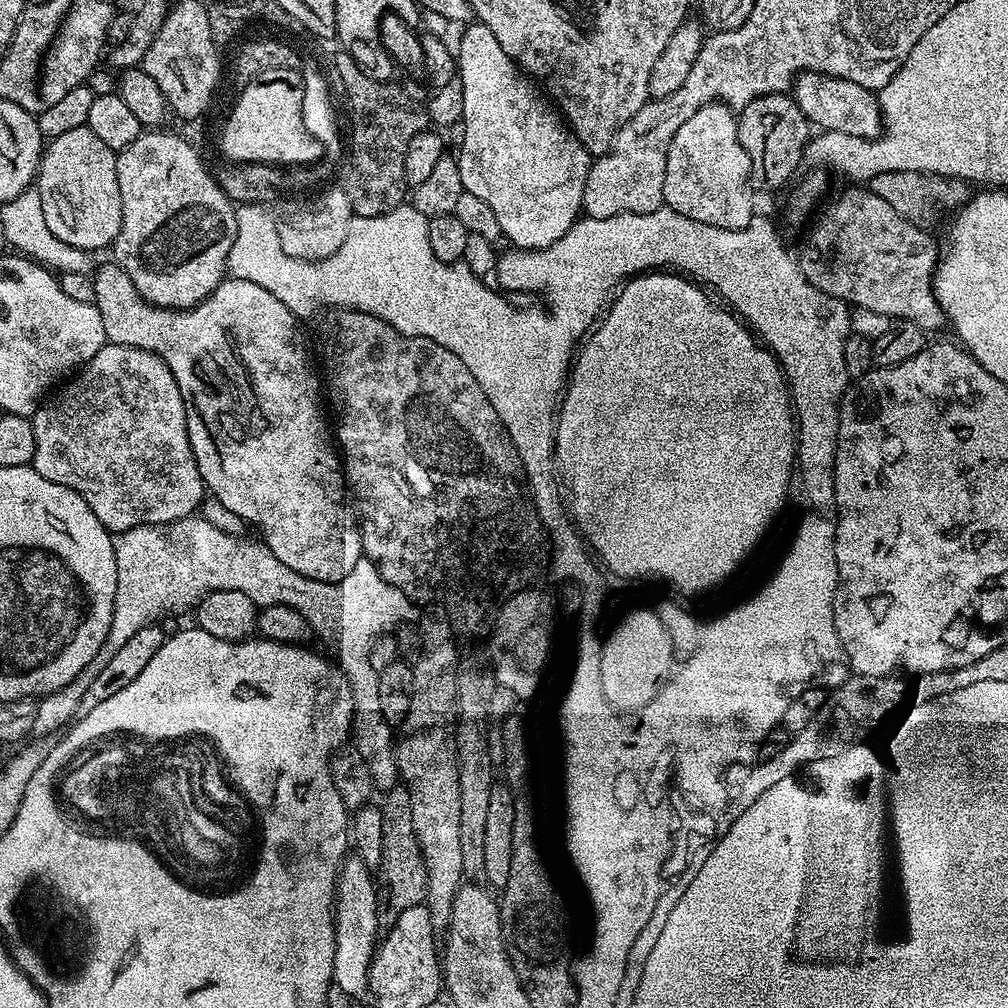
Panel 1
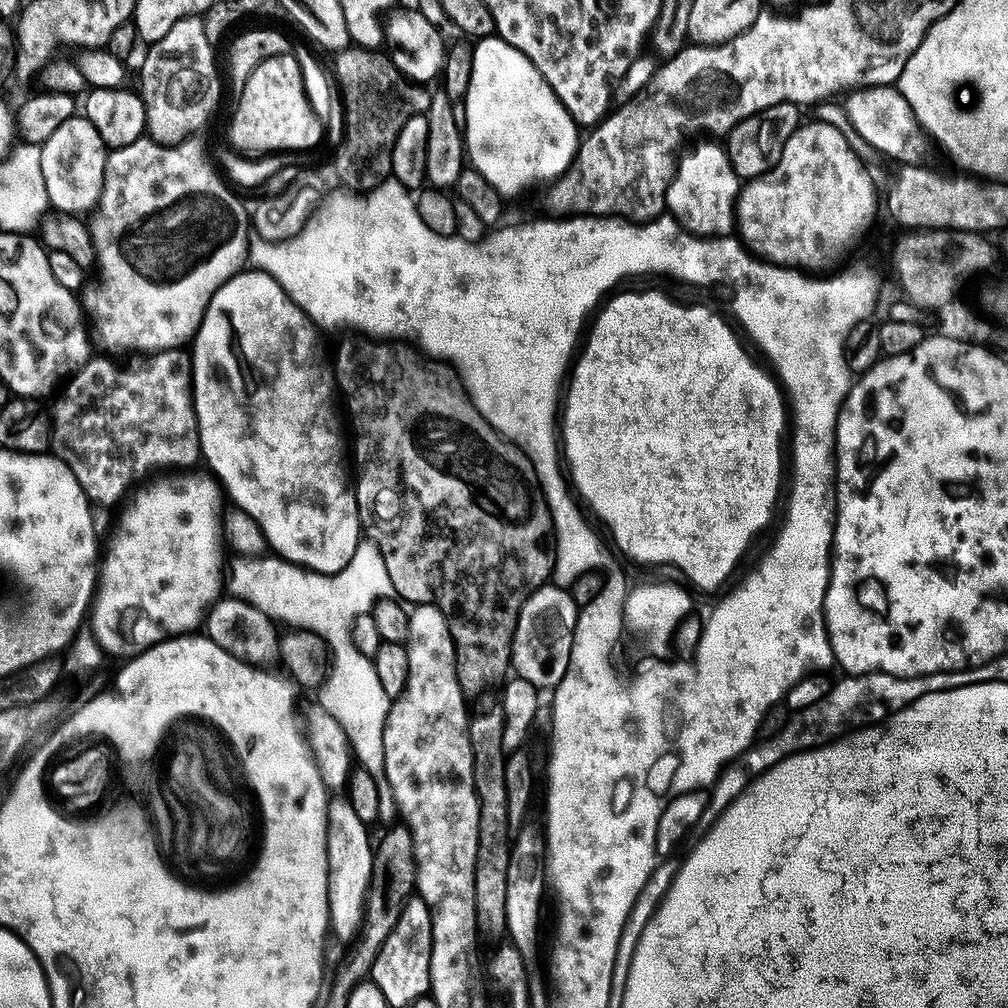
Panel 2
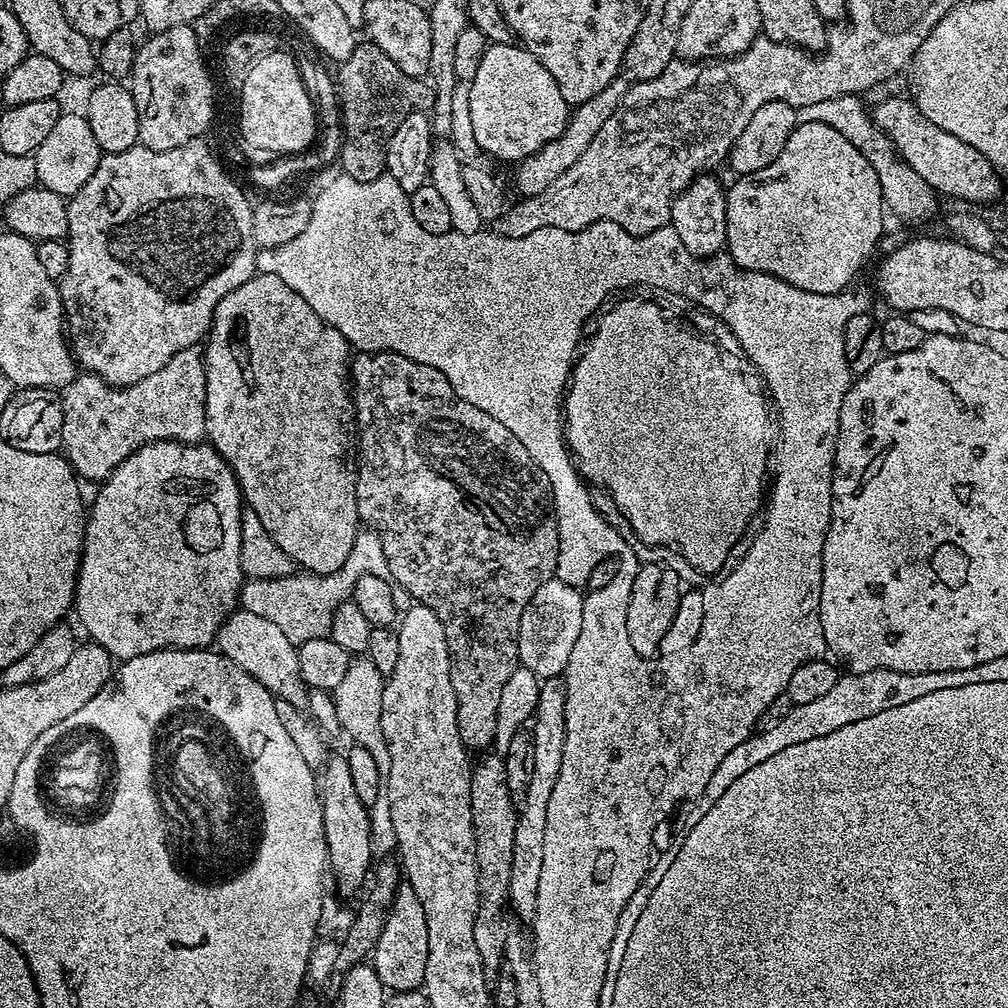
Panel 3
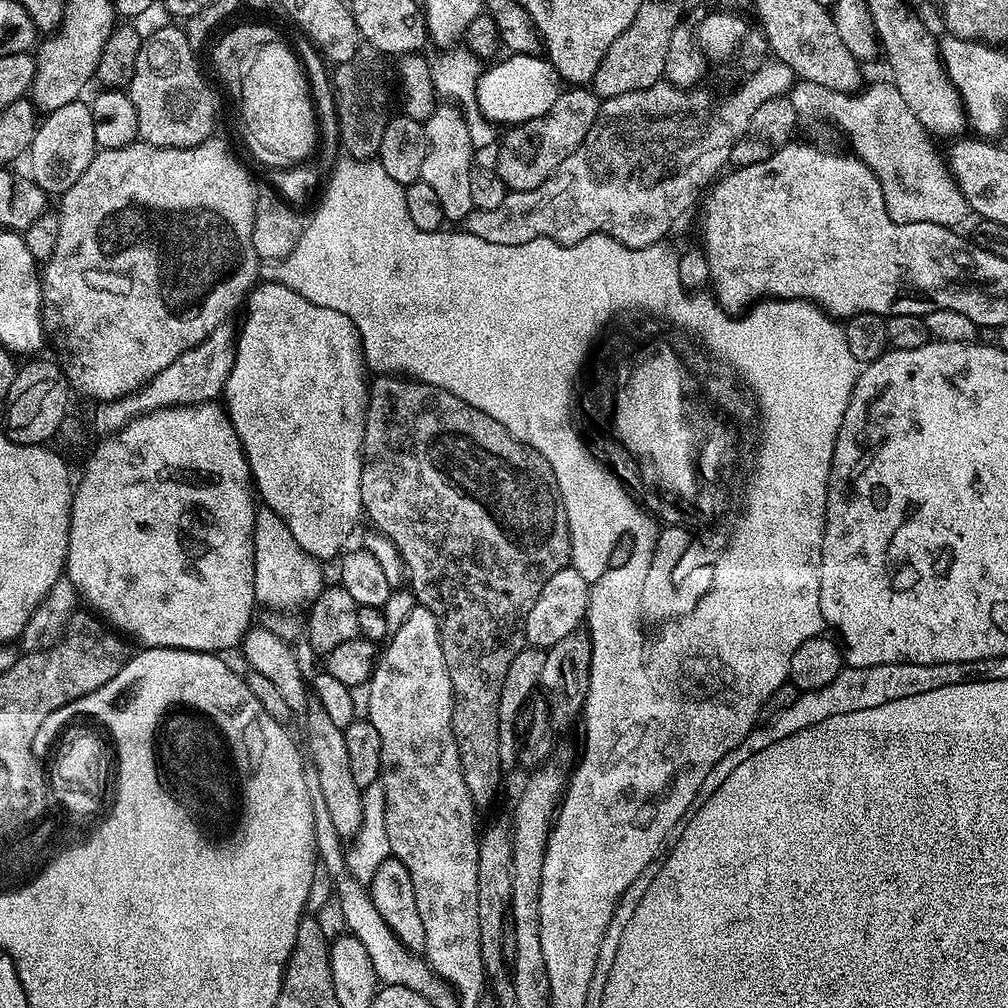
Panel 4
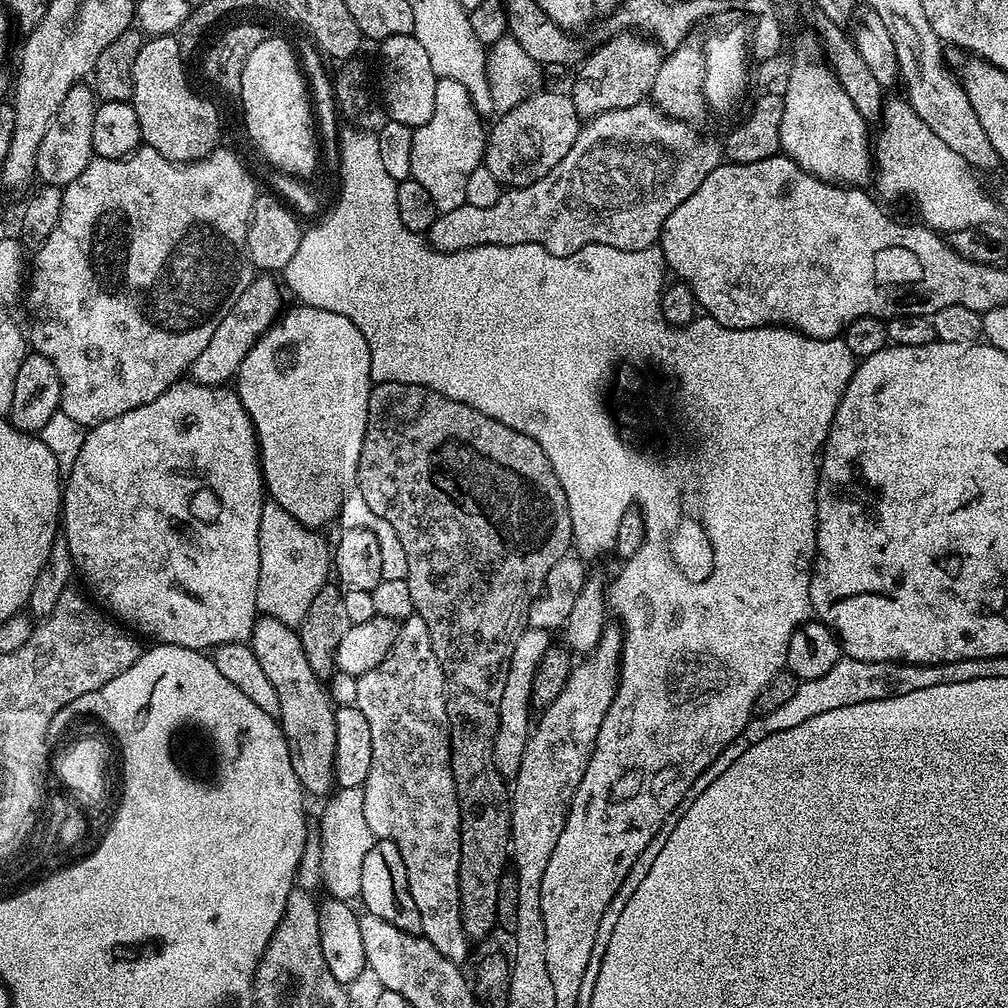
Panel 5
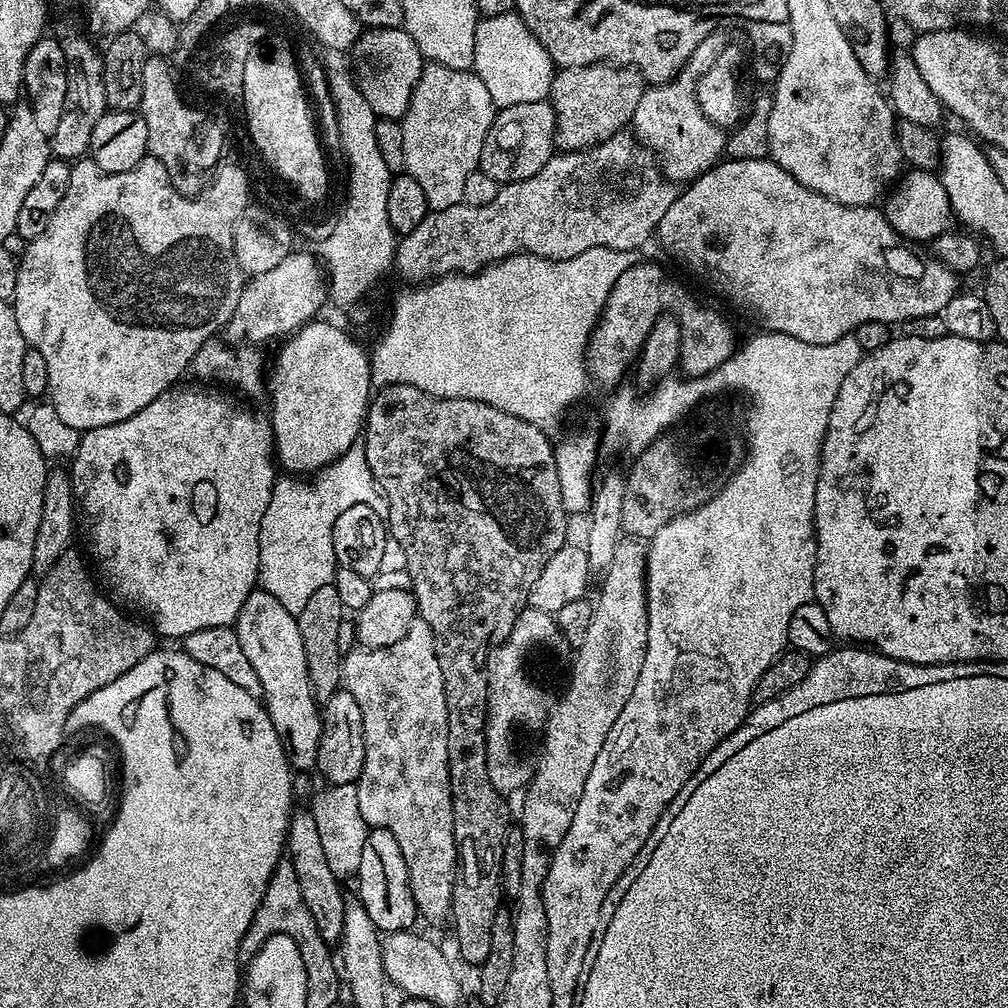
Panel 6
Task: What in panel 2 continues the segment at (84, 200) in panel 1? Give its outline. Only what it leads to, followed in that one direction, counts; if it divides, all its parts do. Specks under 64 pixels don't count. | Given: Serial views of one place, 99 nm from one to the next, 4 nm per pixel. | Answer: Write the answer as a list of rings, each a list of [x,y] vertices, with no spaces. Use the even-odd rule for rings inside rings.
[[[83,114],[71,116],[69,120],[62,122],[62,126],[58,126],[58,130],[54,130],[54,134],[50,134],[50,138],[46,138],[44,144],[40,145],[40,153],[42,154],[42,178],[46,178],[46,194],[49,205],[60,214],[91,213],[95,209],[96,203],[100,201],[106,158],[109,154],[109,149],[105,148],[98,130],[94,130],[94,126],[90,126],[90,122]]]

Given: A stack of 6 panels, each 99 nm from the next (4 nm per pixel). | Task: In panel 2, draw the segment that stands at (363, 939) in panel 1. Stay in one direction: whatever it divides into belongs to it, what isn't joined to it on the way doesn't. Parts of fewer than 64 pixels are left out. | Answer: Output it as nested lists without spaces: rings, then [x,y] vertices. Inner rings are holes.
[[[336,794],[328,801],[328,834],[326,858],[328,859],[328,922],[333,937],[355,941],[360,923],[364,920],[364,903],[372,877],[374,840],[368,837],[369,825],[358,818],[357,811],[347,795]]]

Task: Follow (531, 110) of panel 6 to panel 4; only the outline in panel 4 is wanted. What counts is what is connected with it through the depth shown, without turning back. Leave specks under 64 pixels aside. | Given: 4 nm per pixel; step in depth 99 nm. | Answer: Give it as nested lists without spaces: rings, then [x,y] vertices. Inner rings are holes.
[[[568,86],[557,95],[554,106],[542,118],[534,118],[525,124],[509,127],[499,141],[500,153],[494,167],[502,178],[505,189],[513,192],[534,190],[546,182],[558,170],[560,163],[586,138],[600,115],[601,99],[592,89],[584,86]]]

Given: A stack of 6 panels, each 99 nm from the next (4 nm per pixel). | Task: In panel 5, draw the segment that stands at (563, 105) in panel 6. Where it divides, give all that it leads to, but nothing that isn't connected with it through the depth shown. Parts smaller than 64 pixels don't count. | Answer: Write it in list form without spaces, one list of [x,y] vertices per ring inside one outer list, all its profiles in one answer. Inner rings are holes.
[[[620,30],[601,48],[583,57],[580,77],[570,87],[570,95],[582,118],[601,116],[610,110],[643,104],[651,97],[654,78],[662,59],[662,49],[655,40],[635,30]]]

